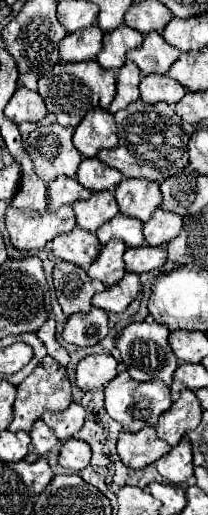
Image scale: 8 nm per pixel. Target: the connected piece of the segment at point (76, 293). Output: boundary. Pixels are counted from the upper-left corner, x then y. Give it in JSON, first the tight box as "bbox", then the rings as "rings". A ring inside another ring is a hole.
{"bbox":[53,261,105,315],"rings":[[[59,261],[53,269],[53,283],[57,289],[57,301],[65,315],[89,313],[91,297],[105,289],[101,281],[91,279],[81,267]]]}

